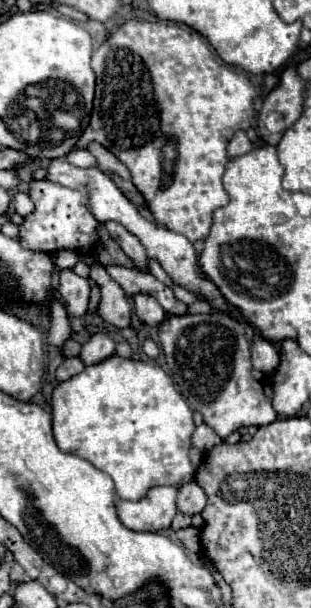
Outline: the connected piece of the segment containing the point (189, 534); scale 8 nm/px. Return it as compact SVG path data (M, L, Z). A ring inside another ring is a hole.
M192 526L182 528L176 532L176 538L190 550L190 552L198 552L200 550L200 532Z

